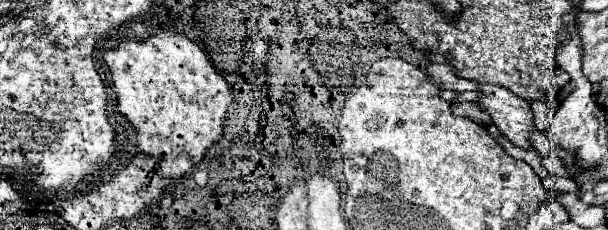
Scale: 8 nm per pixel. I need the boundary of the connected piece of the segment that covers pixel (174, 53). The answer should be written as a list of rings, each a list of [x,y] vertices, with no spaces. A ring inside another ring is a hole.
[[[157,33],[147,41],[125,41],[105,53],[103,59],[117,87],[117,109],[139,131],[139,153],[133,159],[139,163],[139,169],[147,169],[149,163],[159,163],[157,179],[171,179],[171,171],[175,179],[185,175],[205,157],[209,147],[223,139],[233,93],[207,55],[185,35]]]

